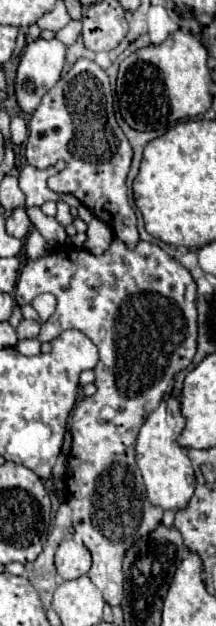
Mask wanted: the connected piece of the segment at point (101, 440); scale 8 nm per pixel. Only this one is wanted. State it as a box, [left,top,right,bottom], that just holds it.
[16,238,196,606]

